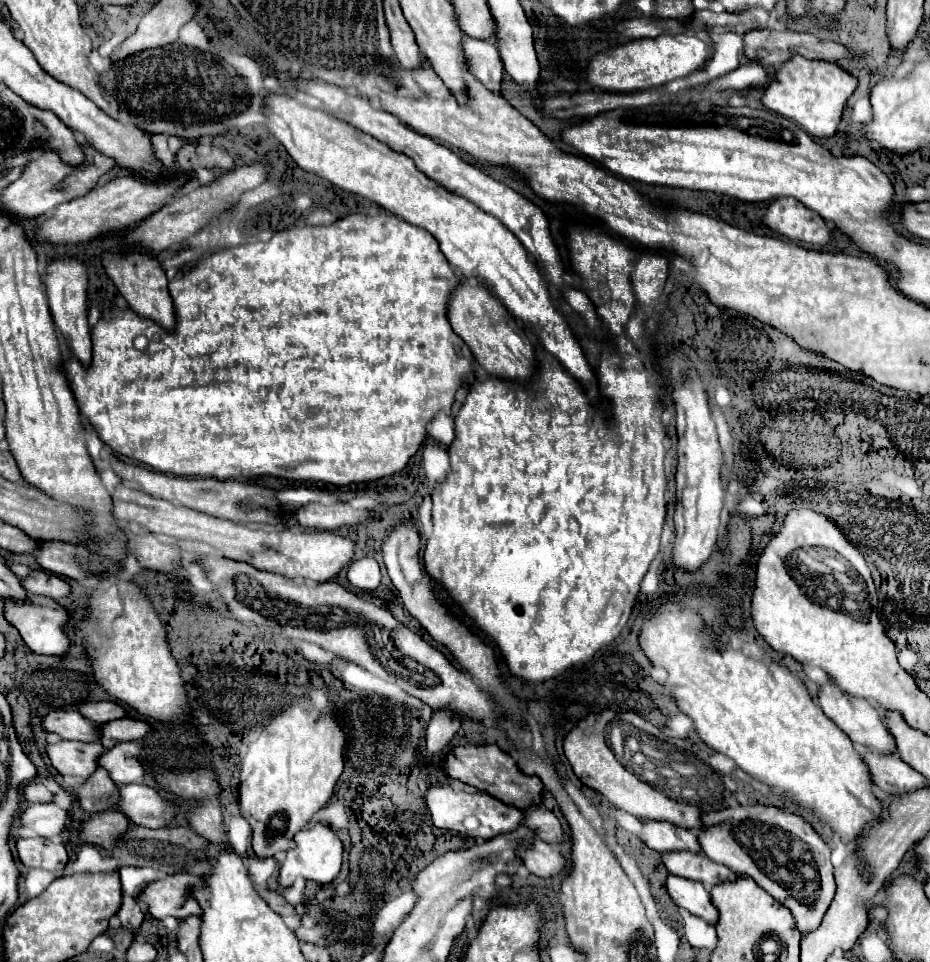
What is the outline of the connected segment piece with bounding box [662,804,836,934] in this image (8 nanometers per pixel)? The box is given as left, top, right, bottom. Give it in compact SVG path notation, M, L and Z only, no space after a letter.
M758 804L708 812L704 824L704 832L698 832L698 840L706 856L696 856L692 852L662 854L670 874L702 882L706 888L732 882L736 880L736 874L748 876L792 912L802 934L814 932L820 926L820 920L836 894L836 880L828 844L802 816Z

